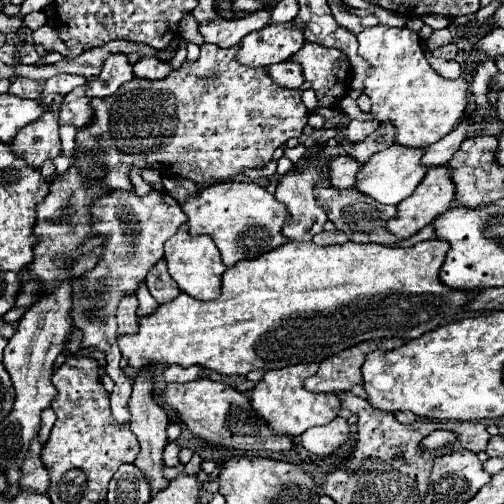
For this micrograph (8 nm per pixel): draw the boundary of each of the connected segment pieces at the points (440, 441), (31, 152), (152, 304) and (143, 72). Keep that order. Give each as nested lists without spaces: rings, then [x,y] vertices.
[[[437,430],[433,434],[429,434],[423,440],[423,448],[443,448],[447,444],[453,444],[457,438],[453,436],[453,432],[445,432],[445,430]]]
[[[49,110],[41,120],[21,128],[11,144],[11,150],[37,168],[41,168],[45,160],[53,160],[61,152],[57,112]]]
[[[141,286],[137,290],[137,300],[139,300],[139,306],[137,306],[137,318],[143,318],[143,316],[149,316],[157,310],[157,302],[155,298],[149,294],[149,290],[145,286]]]
[[[143,56],[133,66],[133,74],[137,78],[147,78],[147,80],[161,80],[161,78],[169,76],[169,72],[171,72],[171,66],[153,56]]]

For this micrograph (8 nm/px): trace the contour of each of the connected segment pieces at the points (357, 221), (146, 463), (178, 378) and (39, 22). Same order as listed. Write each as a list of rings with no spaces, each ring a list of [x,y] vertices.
[[[317,186],[317,188],[313,190],[313,194],[315,194],[315,198],[319,200],[319,204],[325,208],[328,220],[335,224],[337,230],[345,232],[351,242],[359,242],[359,244],[369,244],[369,242],[373,242],[373,244],[383,244],[383,246],[395,246],[395,244],[397,244],[397,246],[409,246],[409,244],[413,246],[413,244],[417,244],[417,242],[435,238],[433,226],[429,224],[425,230],[417,232],[415,236],[397,242],[397,238],[385,230],[385,222],[395,216],[395,208],[393,208],[393,206],[381,206],[381,204],[377,204],[375,200],[371,200],[371,198],[363,196],[361,192],[357,192],[355,188],[337,190],[337,188]]]
[[[147,366],[147,368],[141,370],[141,374],[133,382],[133,394],[131,394],[131,400],[129,400],[129,412],[131,412],[129,424],[131,424],[131,432],[137,436],[139,446],[141,446],[141,450],[139,450],[133,464],[143,472],[145,480],[151,486],[151,494],[155,496],[157,492],[161,492],[161,490],[165,490],[169,486],[169,480],[163,476],[163,468],[165,468],[165,464],[163,464],[163,448],[169,442],[167,440],[169,418],[167,418],[165,410],[153,398],[153,380],[151,380],[151,376],[153,376],[153,372]]]
[[[167,366],[165,372],[163,372],[163,380],[167,384],[171,382],[189,382],[189,380],[195,380],[199,378],[199,372],[203,368],[197,368],[197,366],[191,366],[191,368],[179,368],[179,366]]]
[[[31,12],[29,16],[23,18],[23,26],[27,26],[29,30],[37,30],[37,28],[41,28],[43,24],[47,24],[47,18],[45,18],[43,12]]]

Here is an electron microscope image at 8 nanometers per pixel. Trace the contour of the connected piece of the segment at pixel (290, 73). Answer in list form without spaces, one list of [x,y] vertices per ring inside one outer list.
[[[287,60],[281,64],[271,64],[267,70],[269,70],[269,76],[285,88],[299,88],[303,84],[301,64],[295,64],[293,60]]]

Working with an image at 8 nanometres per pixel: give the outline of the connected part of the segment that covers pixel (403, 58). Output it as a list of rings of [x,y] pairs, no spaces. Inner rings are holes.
[[[373,26],[365,28],[359,36],[359,56],[369,64],[369,76],[365,78],[363,92],[371,98],[373,108],[371,114],[379,122],[391,122],[397,128],[395,142],[407,148],[427,148],[447,136],[457,120],[463,116],[467,106],[467,88],[469,82],[465,78],[459,80],[445,80],[441,78],[427,62],[425,52],[421,50],[419,36],[409,28],[389,28],[389,26]]]

